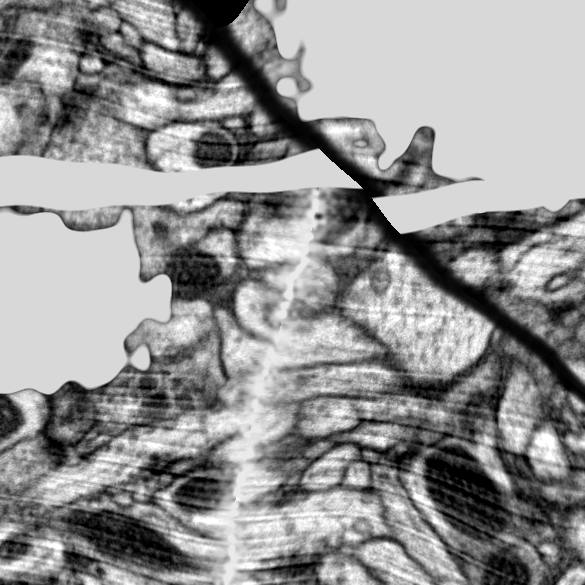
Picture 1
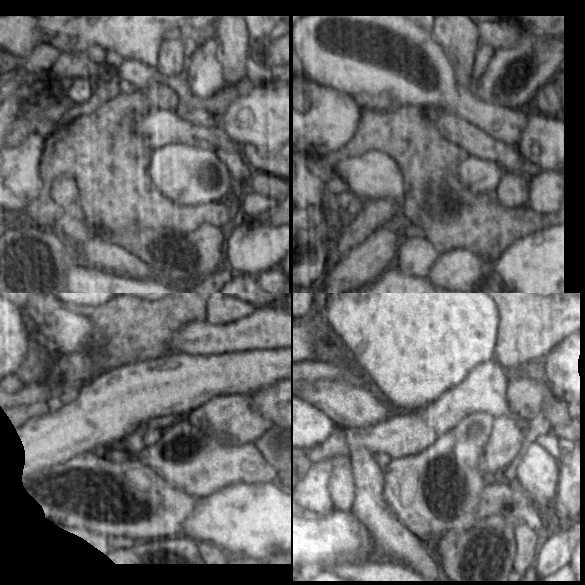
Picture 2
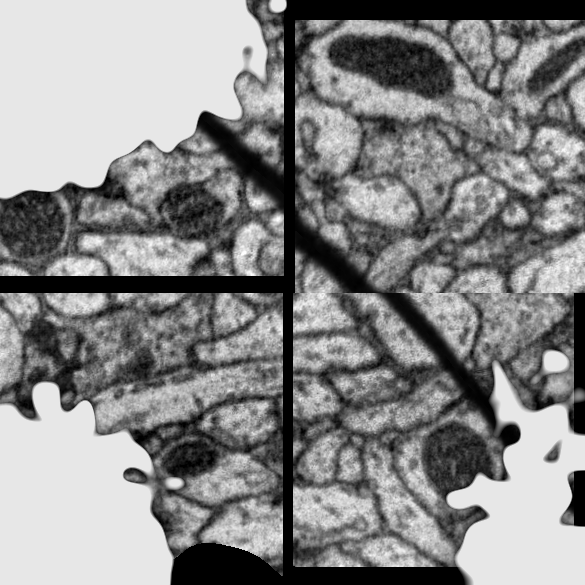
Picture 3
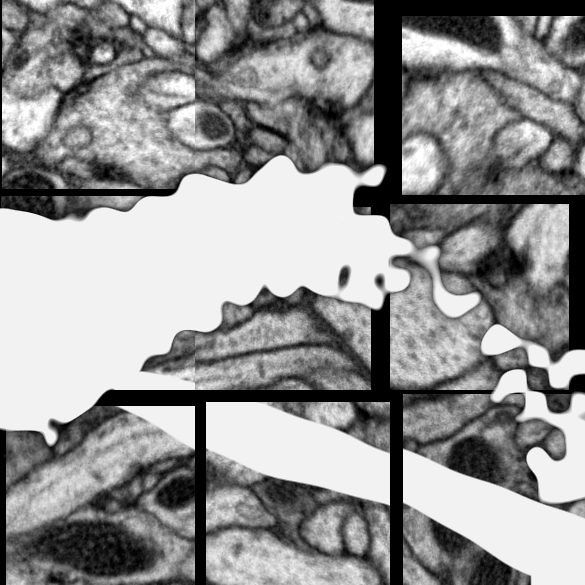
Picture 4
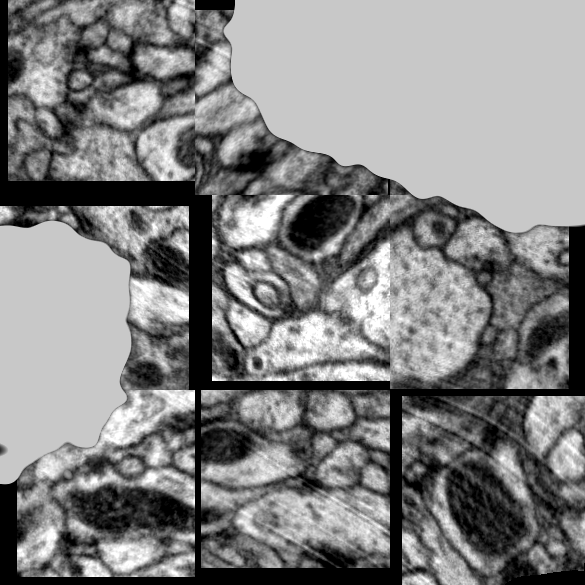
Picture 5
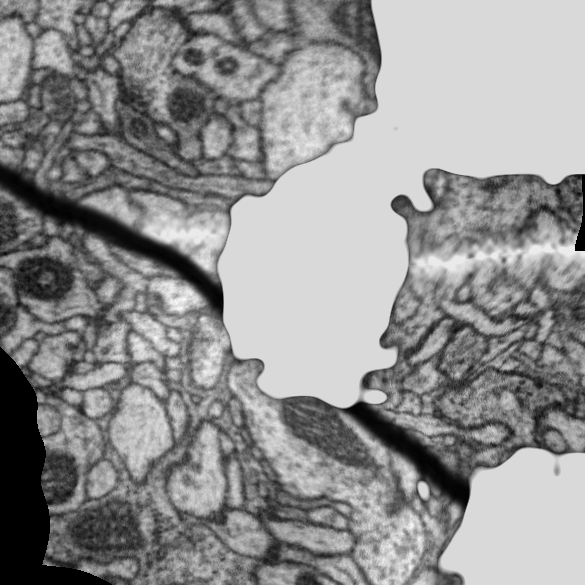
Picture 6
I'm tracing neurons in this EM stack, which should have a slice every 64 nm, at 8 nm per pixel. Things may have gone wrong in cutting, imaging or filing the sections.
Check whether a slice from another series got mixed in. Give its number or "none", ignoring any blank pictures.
6

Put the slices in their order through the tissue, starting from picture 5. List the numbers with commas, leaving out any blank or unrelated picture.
5, 1, 3, 4, 2

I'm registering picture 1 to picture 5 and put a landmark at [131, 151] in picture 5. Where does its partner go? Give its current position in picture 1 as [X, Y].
[139, 150]

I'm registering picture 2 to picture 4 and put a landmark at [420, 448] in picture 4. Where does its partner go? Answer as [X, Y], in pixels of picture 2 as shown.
[393, 462]

